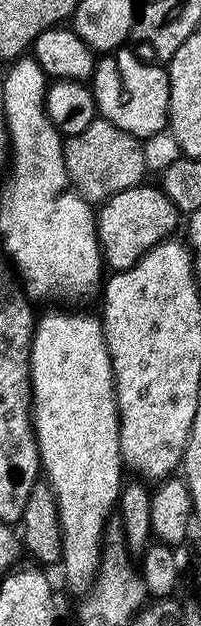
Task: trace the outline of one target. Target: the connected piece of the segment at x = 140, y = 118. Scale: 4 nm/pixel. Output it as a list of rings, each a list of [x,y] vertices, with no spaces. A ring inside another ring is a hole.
[[[118,49],[98,58],[93,71],[91,90],[100,118],[140,141],[148,141],[167,127],[169,113],[169,72],[156,62],[144,63],[129,49]],[[154,63],[154,64],[153,64]],[[161,66],[161,67],[156,67]]]

